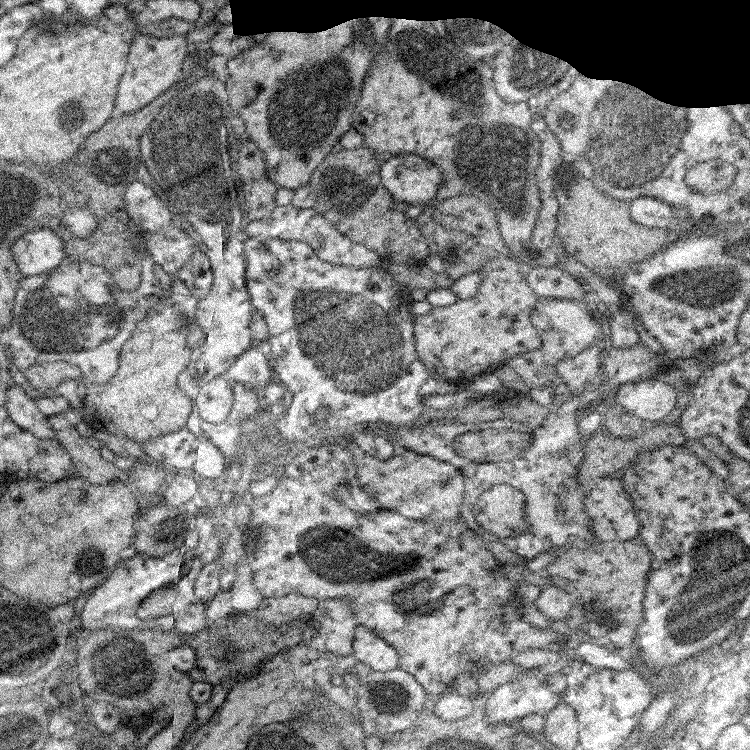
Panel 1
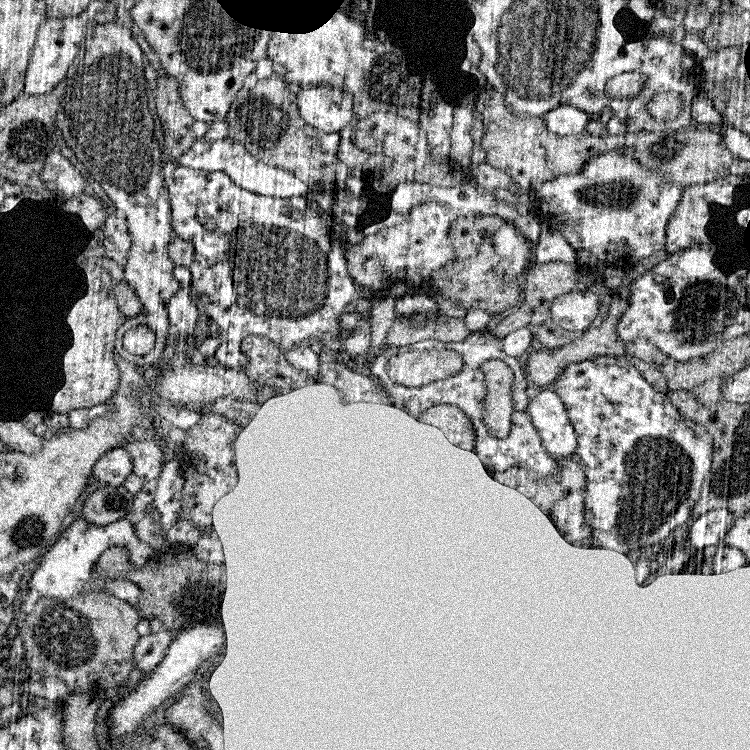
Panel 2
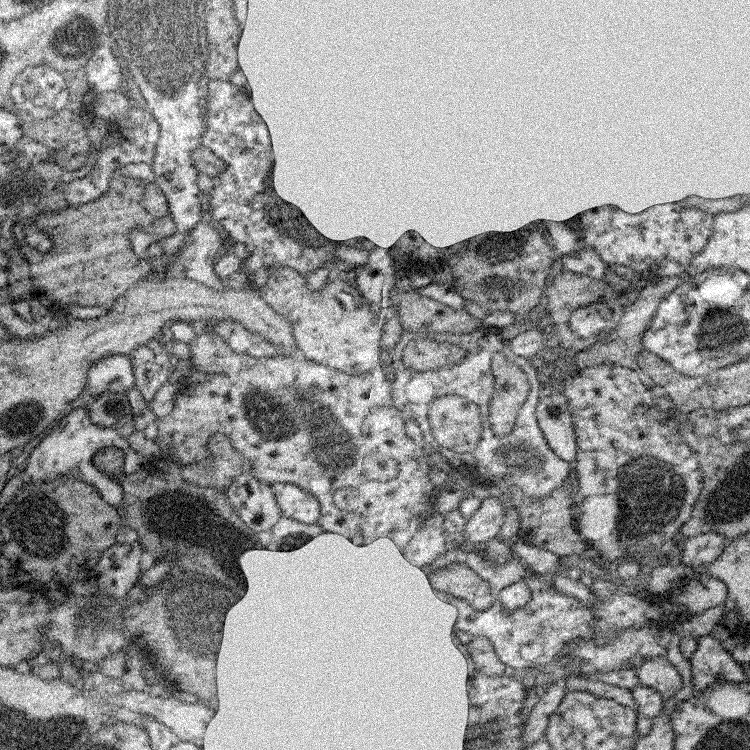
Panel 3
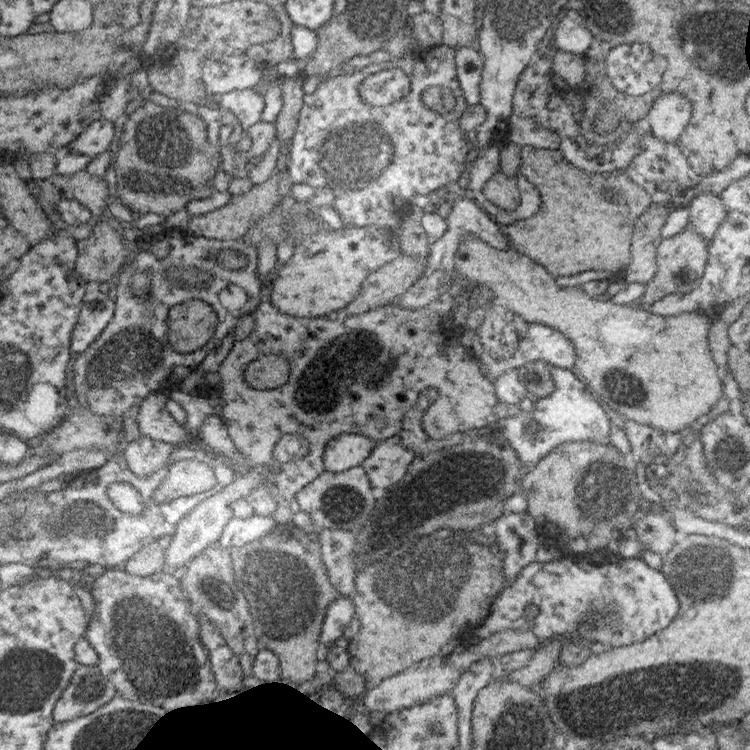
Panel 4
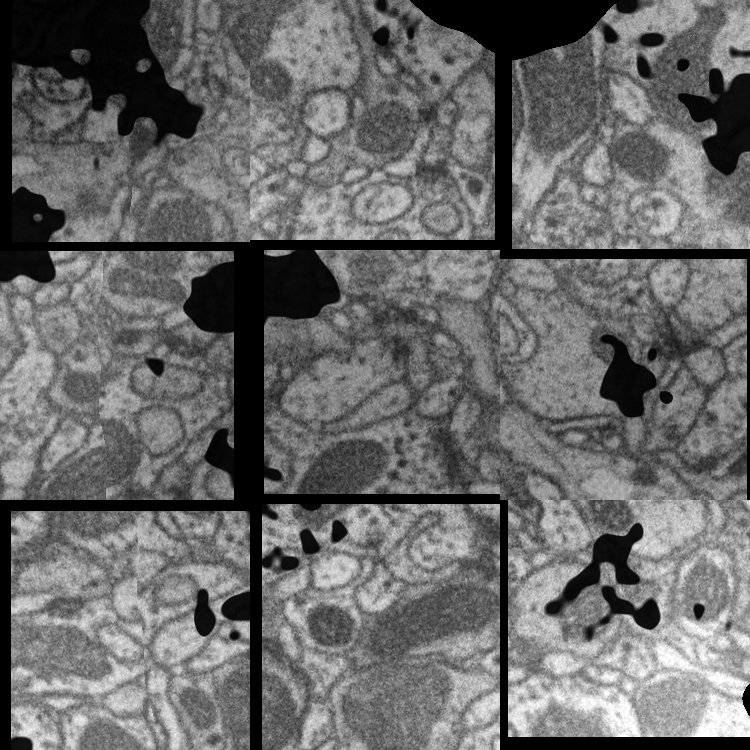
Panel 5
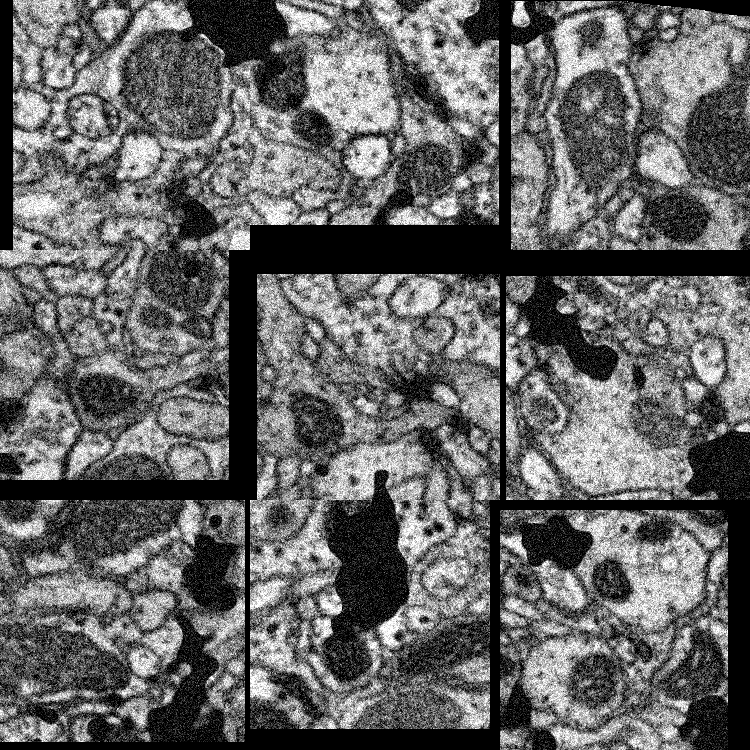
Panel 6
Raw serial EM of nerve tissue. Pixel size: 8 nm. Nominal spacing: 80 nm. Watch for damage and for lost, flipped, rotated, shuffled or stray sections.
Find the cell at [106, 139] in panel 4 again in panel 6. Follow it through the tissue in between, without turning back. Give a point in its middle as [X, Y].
[63, 280]

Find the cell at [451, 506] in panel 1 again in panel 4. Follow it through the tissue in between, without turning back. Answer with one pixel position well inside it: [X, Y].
[321, 284]

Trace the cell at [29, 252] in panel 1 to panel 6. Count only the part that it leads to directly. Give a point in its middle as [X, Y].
[708, 358]

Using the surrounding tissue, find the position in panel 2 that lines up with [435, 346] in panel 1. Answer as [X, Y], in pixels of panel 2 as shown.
[361, 269]

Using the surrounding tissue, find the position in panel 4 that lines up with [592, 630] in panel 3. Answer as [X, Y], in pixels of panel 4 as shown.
[42, 519]

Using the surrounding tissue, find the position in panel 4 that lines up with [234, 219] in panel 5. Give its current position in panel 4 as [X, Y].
[215, 122]

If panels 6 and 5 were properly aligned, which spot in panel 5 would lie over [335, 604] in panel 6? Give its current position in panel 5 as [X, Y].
[325, 574]

